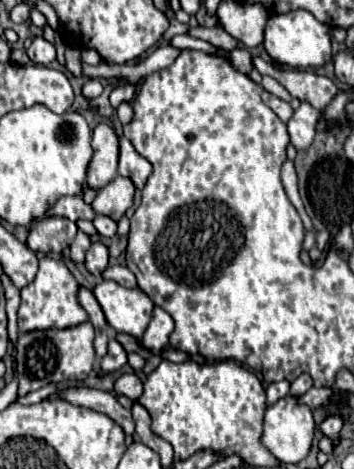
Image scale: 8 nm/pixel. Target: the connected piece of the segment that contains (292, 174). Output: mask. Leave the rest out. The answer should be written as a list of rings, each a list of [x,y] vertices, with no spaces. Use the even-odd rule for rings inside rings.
[[[286,161],[286,163],[282,165],[282,185],[284,185],[284,189],[286,189],[286,195],[288,195],[290,203],[296,207],[296,211],[300,213],[300,217],[302,217],[302,221],[306,223],[306,229],[308,229],[308,227],[310,227],[310,217],[308,217],[306,211],[304,211],[303,201],[300,201],[298,177],[292,161]]]

